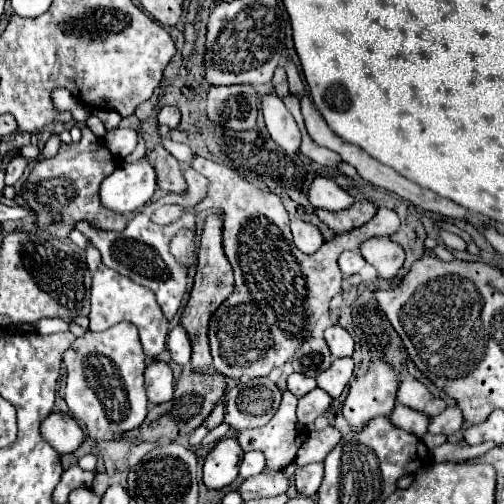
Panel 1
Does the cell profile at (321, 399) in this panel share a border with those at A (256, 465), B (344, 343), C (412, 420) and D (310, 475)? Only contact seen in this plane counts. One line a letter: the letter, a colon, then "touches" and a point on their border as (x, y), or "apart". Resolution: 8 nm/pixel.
A: apart
B: apart
C: apart
D: apart

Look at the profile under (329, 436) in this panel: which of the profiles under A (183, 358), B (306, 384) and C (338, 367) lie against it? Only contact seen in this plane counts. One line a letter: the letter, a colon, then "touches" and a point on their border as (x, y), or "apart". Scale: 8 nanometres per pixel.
A: apart
B: apart
C: apart

